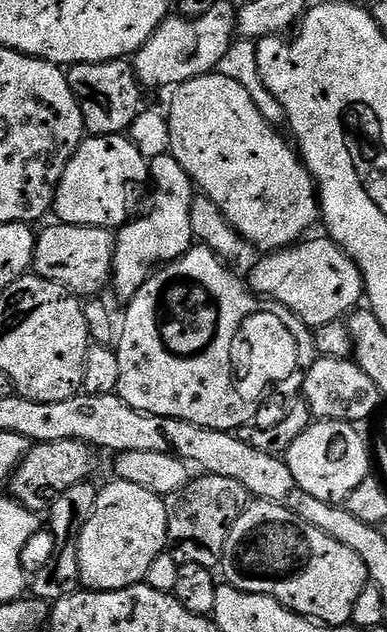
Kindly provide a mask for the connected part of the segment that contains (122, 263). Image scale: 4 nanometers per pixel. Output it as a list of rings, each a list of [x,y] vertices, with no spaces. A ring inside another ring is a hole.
[[[165,153],[159,155],[158,158],[149,161],[149,175],[151,178],[151,190],[153,189],[153,206],[151,206],[141,218],[138,216],[136,219],[130,219],[126,221],[124,225],[120,226],[120,228],[116,230],[115,240],[113,242],[113,275],[111,278],[111,289],[114,289],[114,291],[117,292],[117,297],[122,303],[128,303],[137,296],[137,293],[143,287],[143,283],[148,281],[151,274],[154,272],[155,267],[161,267],[166,263],[178,261],[181,256],[183,256],[188,249],[192,249],[195,244],[195,238],[191,231],[191,205],[195,196],[195,186],[192,179],[187,175],[187,171],[183,171],[183,167],[172,157],[172,155]]]

